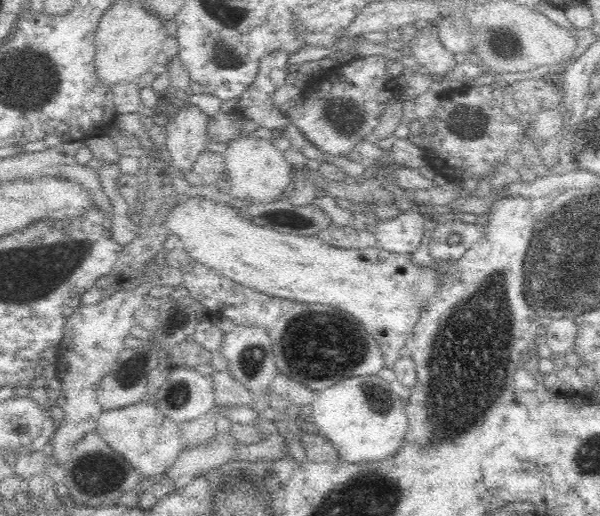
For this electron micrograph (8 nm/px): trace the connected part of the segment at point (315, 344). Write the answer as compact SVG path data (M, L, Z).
M189 261L181 268L180 287L189 302L199 301L206 310L202 317L216 321L222 316L236 325L260 324L270 332L278 370L310 387L314 392L353 376L378 375L383 366L383 354L364 326L346 312L330 310L328 306L298 304L274 296L254 292L199 262Z

